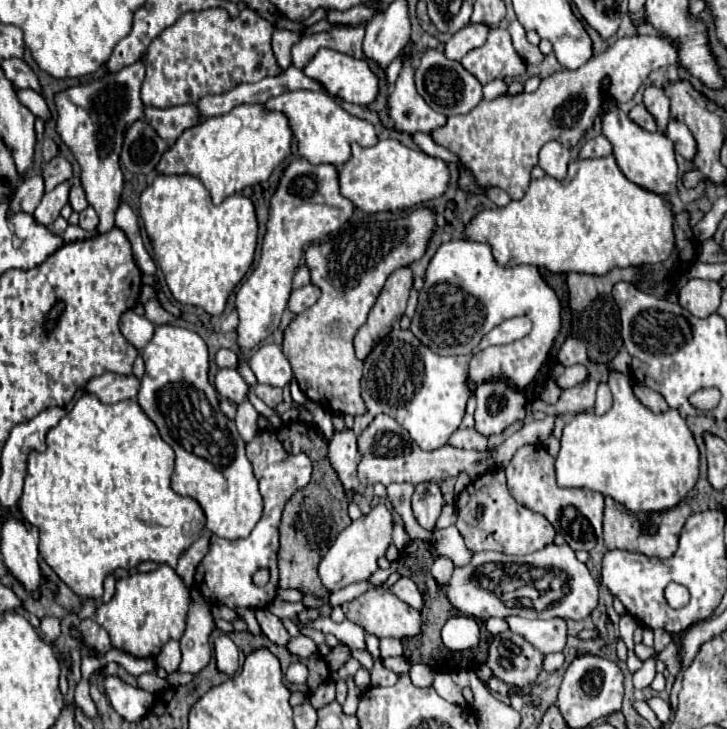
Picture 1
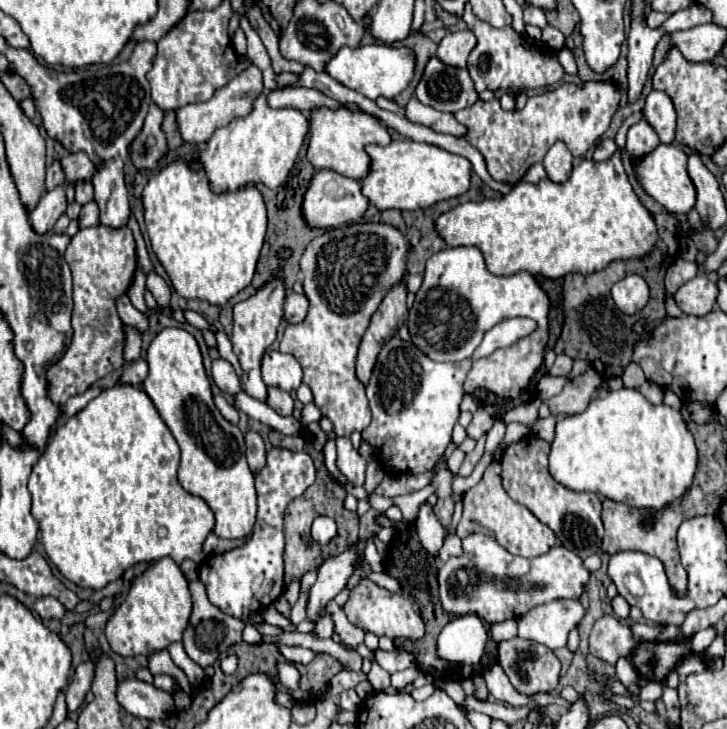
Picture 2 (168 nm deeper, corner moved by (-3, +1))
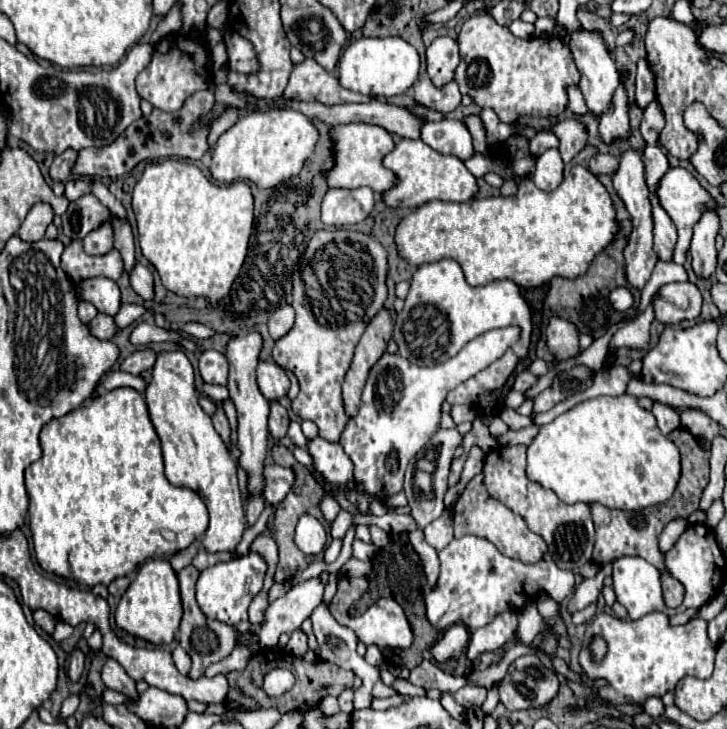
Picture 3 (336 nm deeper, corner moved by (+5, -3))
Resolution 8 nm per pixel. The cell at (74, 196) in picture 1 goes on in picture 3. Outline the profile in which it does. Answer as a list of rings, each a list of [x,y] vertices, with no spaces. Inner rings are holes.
[[[69,178],[67,182],[65,182],[65,196],[69,198],[69,200],[77,200],[77,198],[81,198],[83,194],[89,194],[91,192],[91,184],[89,184],[89,180],[85,180],[85,178]]]

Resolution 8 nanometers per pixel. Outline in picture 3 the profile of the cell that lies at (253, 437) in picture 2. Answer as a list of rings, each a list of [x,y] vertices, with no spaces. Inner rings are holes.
[[[257,496],[257,498],[251,498],[251,502],[247,502],[245,506],[245,518],[247,518],[247,526],[253,526],[259,518],[259,514],[263,512],[265,508],[265,498],[263,496]]]

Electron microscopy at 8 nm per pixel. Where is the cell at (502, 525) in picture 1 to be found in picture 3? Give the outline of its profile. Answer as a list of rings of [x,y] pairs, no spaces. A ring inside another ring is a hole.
[[[477,474],[465,488],[465,492],[461,494],[461,498],[455,502],[453,508],[453,520],[455,520],[455,536],[479,536],[485,538],[489,542],[493,542],[497,546],[497,550],[509,558],[517,558],[525,564],[535,564],[543,558],[543,554],[547,552],[547,546],[543,542],[541,536],[533,534],[527,524],[523,522],[521,516],[513,514],[505,504],[501,504],[499,500],[495,500],[493,496],[489,496],[489,492],[483,486],[483,476]]]

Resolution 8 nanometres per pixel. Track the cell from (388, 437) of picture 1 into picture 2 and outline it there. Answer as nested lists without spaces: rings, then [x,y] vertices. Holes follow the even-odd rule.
[[[337,438],[337,466],[351,484],[361,486],[365,482],[367,460],[353,450],[349,438]]]

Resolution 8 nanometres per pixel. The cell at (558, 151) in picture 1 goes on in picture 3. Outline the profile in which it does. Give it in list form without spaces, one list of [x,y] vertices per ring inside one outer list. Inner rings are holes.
[[[551,148],[537,158],[533,182],[537,184],[537,188],[549,192],[555,190],[561,184],[561,180],[563,180],[563,160],[559,156],[559,150]]]

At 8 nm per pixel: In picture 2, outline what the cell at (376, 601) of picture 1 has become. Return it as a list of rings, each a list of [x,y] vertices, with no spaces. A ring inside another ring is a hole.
[[[363,578],[349,594],[349,600],[345,604],[345,614],[351,624],[363,628],[365,632],[373,632],[375,636],[389,636],[389,638],[411,638],[419,640],[425,634],[423,620],[419,612],[413,606],[411,598],[391,594],[385,588],[379,588],[375,582],[369,578]]]

